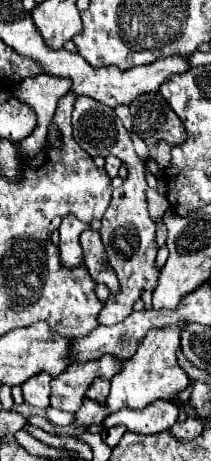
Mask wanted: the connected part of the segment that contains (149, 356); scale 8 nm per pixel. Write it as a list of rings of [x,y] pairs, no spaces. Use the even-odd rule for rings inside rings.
[[[166,326],[164,330],[150,330],[144,342],[138,346],[136,354],[130,360],[126,360],[120,374],[112,378],[112,388],[110,396],[106,398],[106,406],[100,406],[98,402],[86,398],[80,410],[74,414],[72,424],[78,428],[102,424],[102,420],[112,412],[118,412],[122,408],[144,410],[154,400],[170,400],[176,392],[184,390],[188,386],[188,376],[176,362],[176,350],[180,348],[180,330],[182,326]]]

